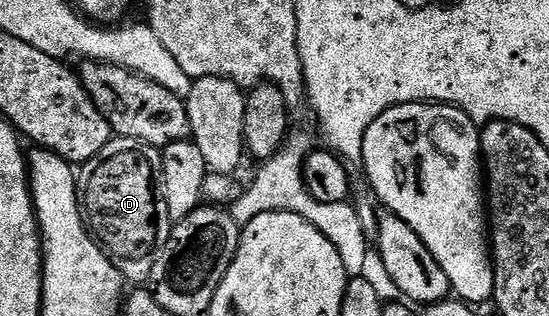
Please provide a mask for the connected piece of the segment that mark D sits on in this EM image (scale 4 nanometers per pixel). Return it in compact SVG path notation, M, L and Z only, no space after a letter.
M114 137L76 176L76 196L88 231L104 255L132 285L151 280L156 257L170 237L174 220L166 209L162 151L142 141Z

